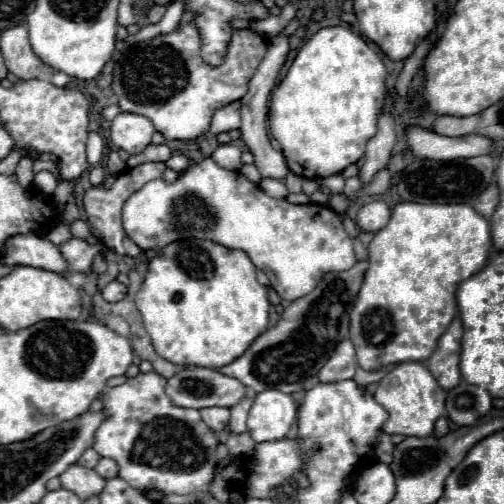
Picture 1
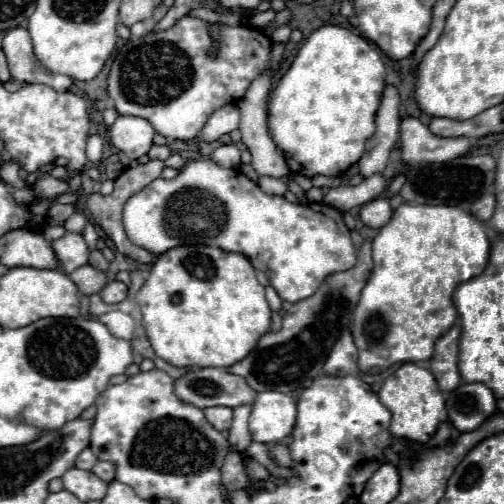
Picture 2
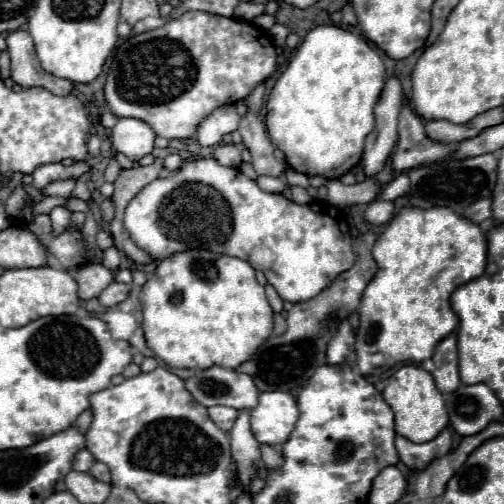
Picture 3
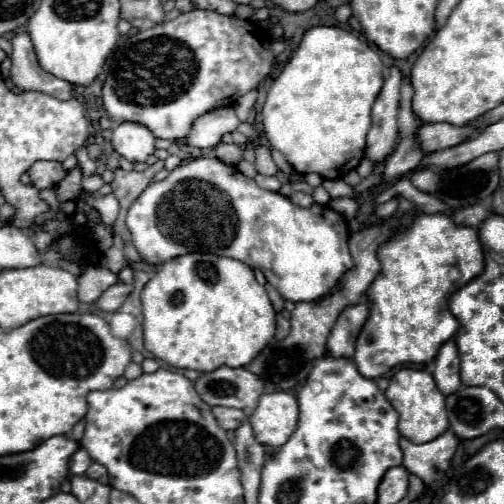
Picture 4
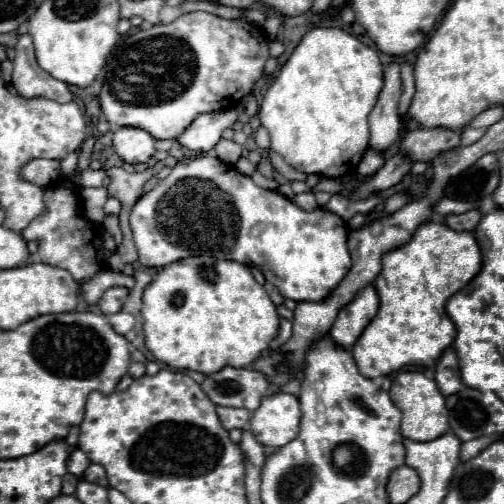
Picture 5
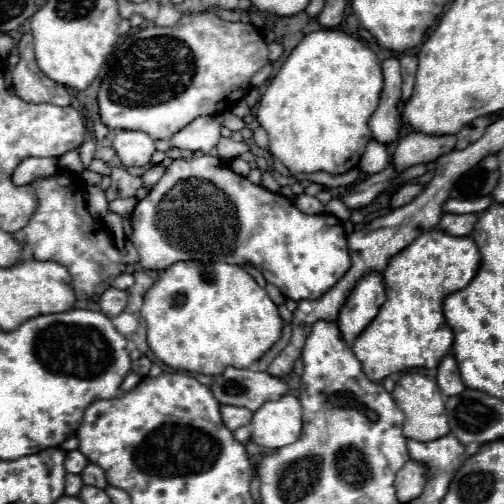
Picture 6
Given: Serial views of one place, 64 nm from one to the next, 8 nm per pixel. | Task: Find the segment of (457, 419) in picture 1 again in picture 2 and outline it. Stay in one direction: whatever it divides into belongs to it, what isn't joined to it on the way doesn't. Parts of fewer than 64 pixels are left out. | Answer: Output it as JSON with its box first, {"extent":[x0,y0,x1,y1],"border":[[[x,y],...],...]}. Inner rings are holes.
{"extent":[446,384,496,432],"border":[[[460,384],[446,394],[446,410],[460,432],[470,432],[496,412],[496,398],[484,384]]]}

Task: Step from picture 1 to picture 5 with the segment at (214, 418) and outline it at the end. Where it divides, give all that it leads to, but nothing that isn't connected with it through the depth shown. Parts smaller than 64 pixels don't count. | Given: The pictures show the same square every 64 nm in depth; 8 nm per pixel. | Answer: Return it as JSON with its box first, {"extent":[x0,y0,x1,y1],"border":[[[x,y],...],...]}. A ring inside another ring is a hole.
{"extent":[216,406,252,430],"border":[[[220,406],[216,408],[216,414],[226,430],[246,428],[246,424],[250,422],[250,416],[252,416],[252,412],[248,412],[244,408],[220,408]]]}

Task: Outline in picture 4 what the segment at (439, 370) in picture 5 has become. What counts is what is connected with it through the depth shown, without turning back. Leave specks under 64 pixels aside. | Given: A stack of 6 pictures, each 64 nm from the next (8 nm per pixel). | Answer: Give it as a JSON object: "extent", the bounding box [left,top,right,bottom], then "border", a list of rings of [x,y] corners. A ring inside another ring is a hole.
{"extent":[434,340,460,396],"border":[[[448,340],[442,344],[442,348],[438,350],[436,358],[434,358],[436,370],[434,370],[434,380],[436,386],[440,388],[440,392],[444,396],[456,392],[456,388],[460,388],[460,358],[458,358],[458,350],[454,340]]]}

